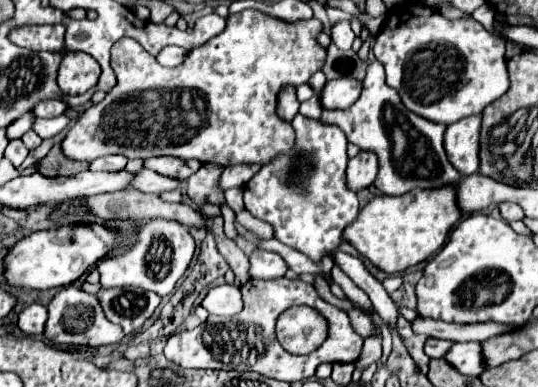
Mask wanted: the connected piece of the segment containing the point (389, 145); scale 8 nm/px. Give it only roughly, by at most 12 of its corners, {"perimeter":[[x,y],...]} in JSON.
{"perimeter":[[367,66],[349,110],[323,110],[379,156],[375,186],[397,196],[461,178],[445,126],[411,114]]}

